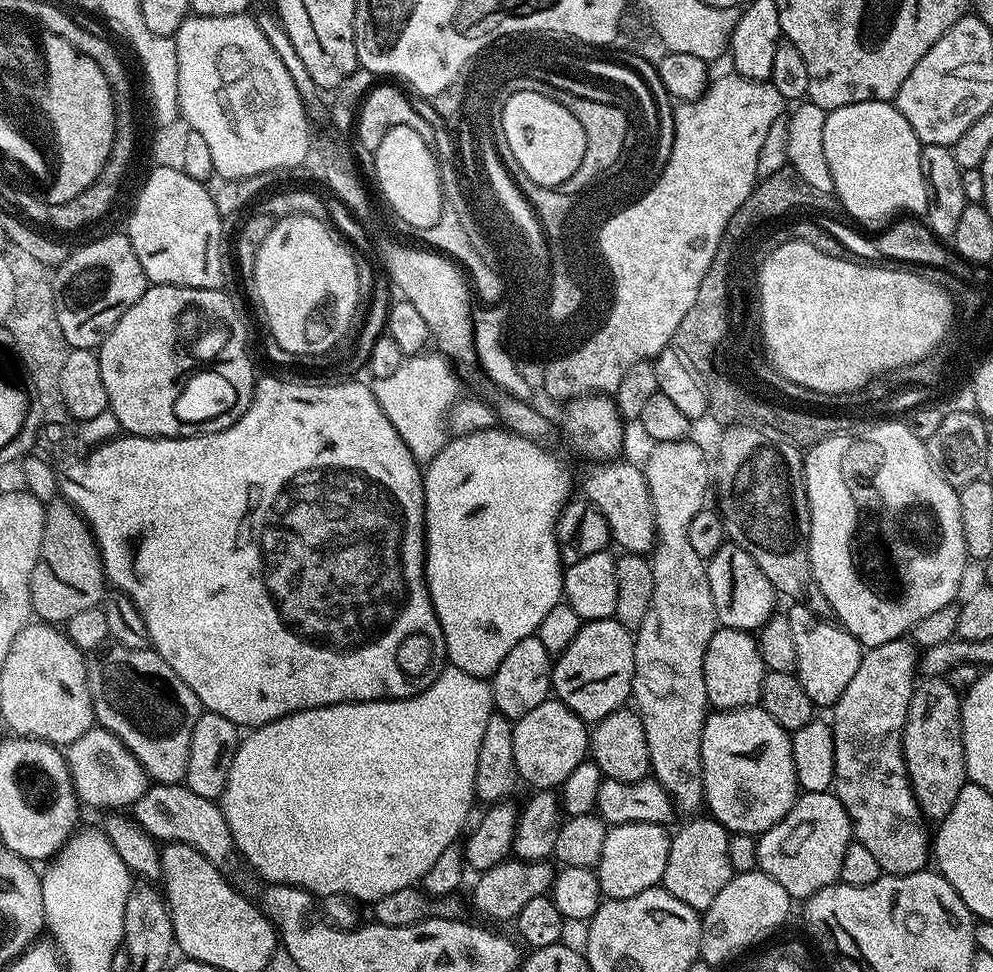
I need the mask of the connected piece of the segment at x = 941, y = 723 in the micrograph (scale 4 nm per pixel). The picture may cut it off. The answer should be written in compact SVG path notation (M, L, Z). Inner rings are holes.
M924 678L912 689L912 705L904 727L904 761L920 813L939 822L950 814L962 786L969 783L960 721L962 696L944 678Z

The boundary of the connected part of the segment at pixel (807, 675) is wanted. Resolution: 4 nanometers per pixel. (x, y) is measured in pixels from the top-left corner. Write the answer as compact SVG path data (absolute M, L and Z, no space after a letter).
M793 603L791 607L792 609L787 609L786 615L794 634L794 650L798 650L795 674L799 677L802 690L817 709L831 709L838 698L842 698L842 690L846 690L850 678L854 678L858 671L862 645L839 623L816 616L814 610L804 604Z

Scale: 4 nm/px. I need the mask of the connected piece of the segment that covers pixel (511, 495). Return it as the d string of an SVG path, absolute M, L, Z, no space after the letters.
M493 426L486 430L478 430L474 434L466 434L465 436L452 436L448 443L444 445L438 455L433 460L427 461L426 467L423 469L424 477L424 577L428 583L428 593L430 594L430 602L434 606L434 614L438 618L438 622L442 626L442 634L444 635L444 650L446 660L449 665L458 670L466 670L466 674L474 674L475 676L483 676L490 678L498 670L498 666L502 662L502 658L506 658L506 654L510 654L510 650L514 650L514 646L518 646L518 642L522 642L522 638L527 636L535 636L539 633L542 626L542 618L546 618L546 614L550 614L550 610L554 610L554 606L561 603L564 594L564 569L565 565L560 562L560 551L558 550L558 542L556 541L556 523L560 517L560 512L570 499L568 491L572 488L572 476L564 469L564 464L543 443L536 443L535 440L528 440L526 437L518 435L512 431L508 431L503 426Z

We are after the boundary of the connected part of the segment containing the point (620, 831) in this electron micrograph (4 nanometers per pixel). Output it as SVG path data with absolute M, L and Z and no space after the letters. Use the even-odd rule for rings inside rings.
M630 822L609 827L606 843L602 845L602 858L594 869L600 880L601 893L607 899L634 898L634 894L642 894L642 890L650 890L663 881L672 841L668 831L665 825L650 822Z

